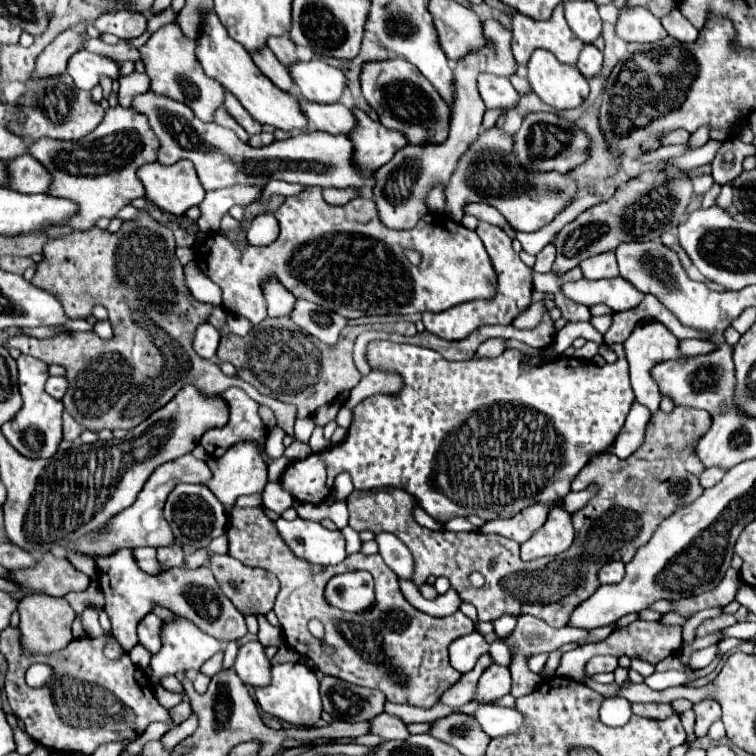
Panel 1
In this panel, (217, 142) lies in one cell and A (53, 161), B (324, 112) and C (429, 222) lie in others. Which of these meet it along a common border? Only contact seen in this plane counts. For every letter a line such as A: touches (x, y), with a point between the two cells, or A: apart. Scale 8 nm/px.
A: touches (150, 127)
B: touches (329, 133)
C: touches (315, 185)

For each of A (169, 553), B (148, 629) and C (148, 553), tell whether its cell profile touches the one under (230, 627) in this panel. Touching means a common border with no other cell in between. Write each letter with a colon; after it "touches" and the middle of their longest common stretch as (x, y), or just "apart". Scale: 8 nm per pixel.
A: touches (171, 571)
B: touches (137, 626)
C: touches (140, 568)

